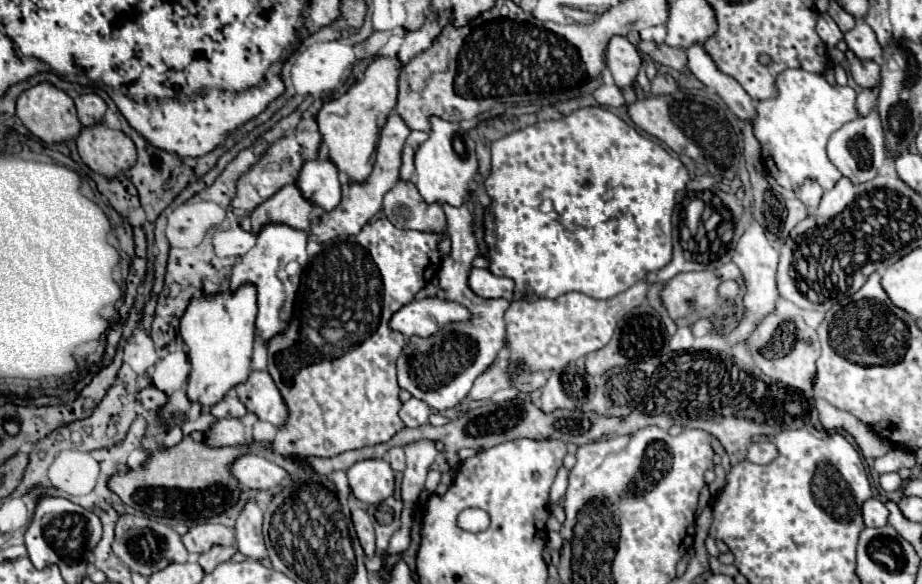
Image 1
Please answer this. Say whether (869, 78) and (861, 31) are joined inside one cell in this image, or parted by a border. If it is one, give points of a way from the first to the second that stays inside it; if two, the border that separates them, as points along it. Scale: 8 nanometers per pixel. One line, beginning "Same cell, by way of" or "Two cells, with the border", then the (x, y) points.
Two cells, with the border (849, 49), (852, 50), (852, 52), (854, 52), (854, 54), (856, 54), (858, 58), (862, 58), (862, 60), (877, 60), (878, 62), (880, 62)

